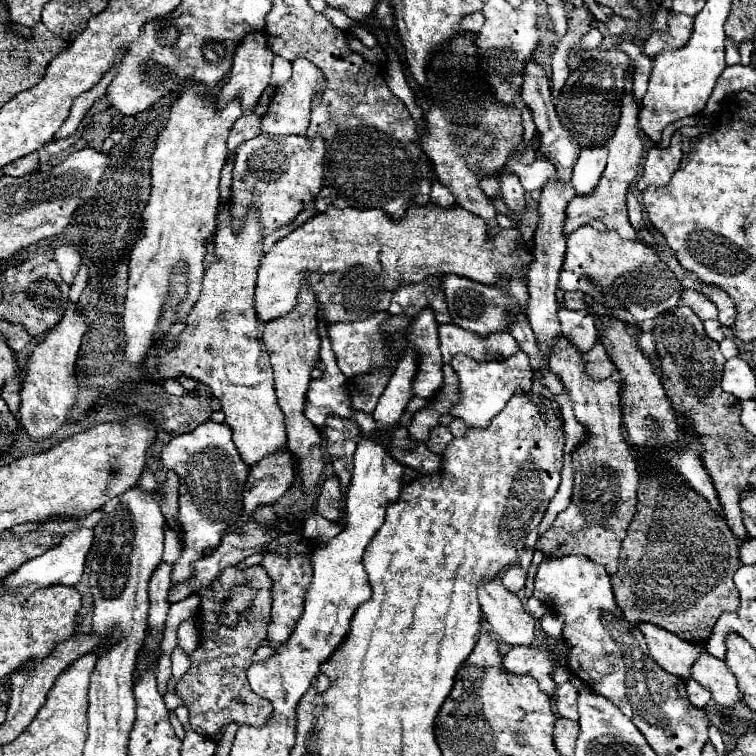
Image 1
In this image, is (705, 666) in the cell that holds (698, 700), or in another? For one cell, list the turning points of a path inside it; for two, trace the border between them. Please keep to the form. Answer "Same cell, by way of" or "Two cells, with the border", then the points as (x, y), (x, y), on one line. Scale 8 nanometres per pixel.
Two cells, with the border (691, 678), (695, 679), (698, 683), (700, 683), (700, 685), (704, 685), (704, 687), (707, 687), (711, 691), (712, 700)

